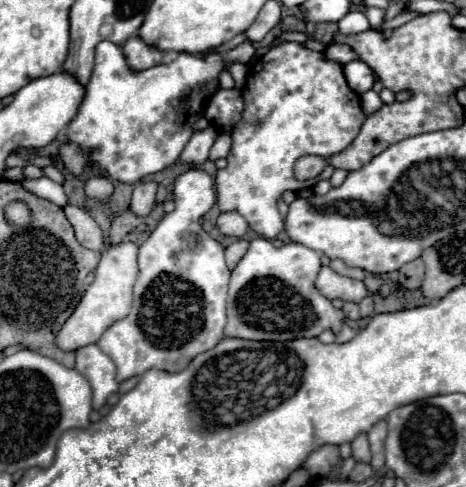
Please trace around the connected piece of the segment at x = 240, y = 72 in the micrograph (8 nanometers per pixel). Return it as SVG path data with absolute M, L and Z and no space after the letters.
M232 64L232 66L228 68L228 72L232 74L232 78L234 78L236 86L244 86L244 80L246 80L246 72L248 72L248 68L246 68L244 64Z

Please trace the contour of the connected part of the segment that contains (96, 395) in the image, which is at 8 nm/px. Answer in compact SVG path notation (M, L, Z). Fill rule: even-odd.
M88 344L76 350L76 370L90 382L94 410L100 410L108 396L118 392L116 366L112 364L110 356L100 352L98 344Z

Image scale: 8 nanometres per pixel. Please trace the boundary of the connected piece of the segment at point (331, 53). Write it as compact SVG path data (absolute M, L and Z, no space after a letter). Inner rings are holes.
M330 44L330 46L324 50L324 56L326 56L328 60L338 62L338 64L346 64L346 62L358 58L358 56L354 54L354 50L348 48L348 46L344 46L344 44Z

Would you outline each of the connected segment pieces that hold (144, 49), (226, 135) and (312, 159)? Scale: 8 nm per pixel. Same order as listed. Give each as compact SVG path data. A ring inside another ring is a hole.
M132 36L128 38L124 44L122 44L122 50L124 50L124 56L128 60L128 66L134 70L134 72L140 72L144 68L154 68L156 64L164 64L162 60L162 52L158 52L156 48L148 46L142 38L138 36Z
M222 132L218 138L216 138L216 142L214 142L214 146L210 148L210 160L218 160L218 158L226 158L228 156L228 152L230 152L230 144L232 144L232 136L230 136L230 132Z
M304 156L296 162L294 166L294 172L296 172L296 178L298 180L306 180L306 178L312 178L312 176L318 176L320 170L324 168L326 160L324 158L318 158L318 156Z

